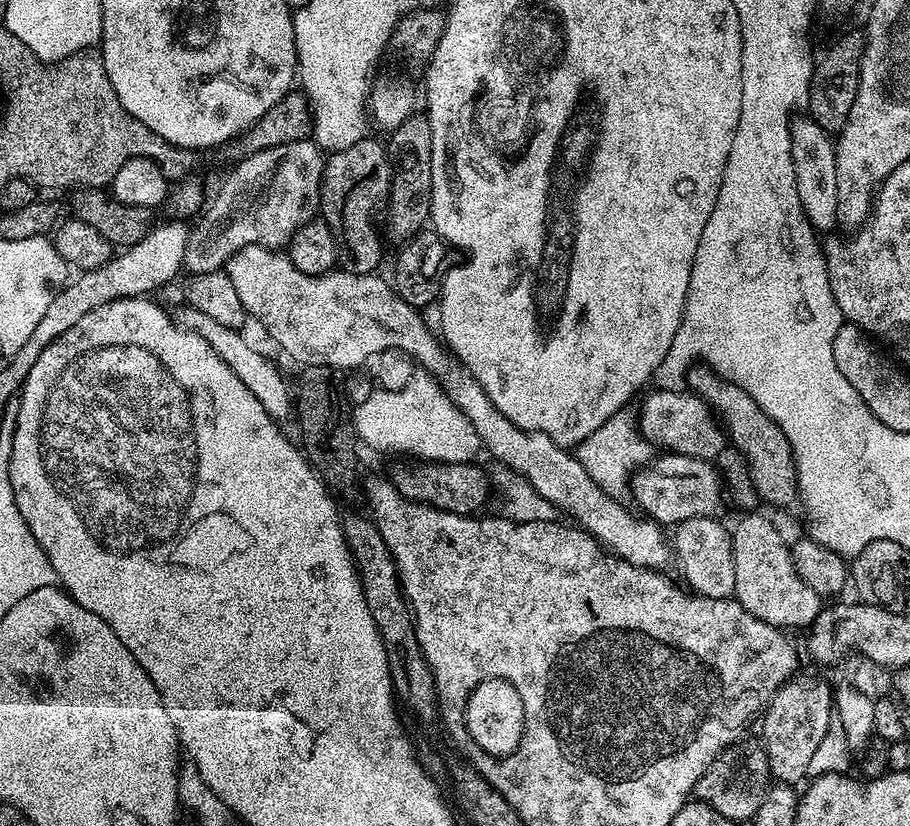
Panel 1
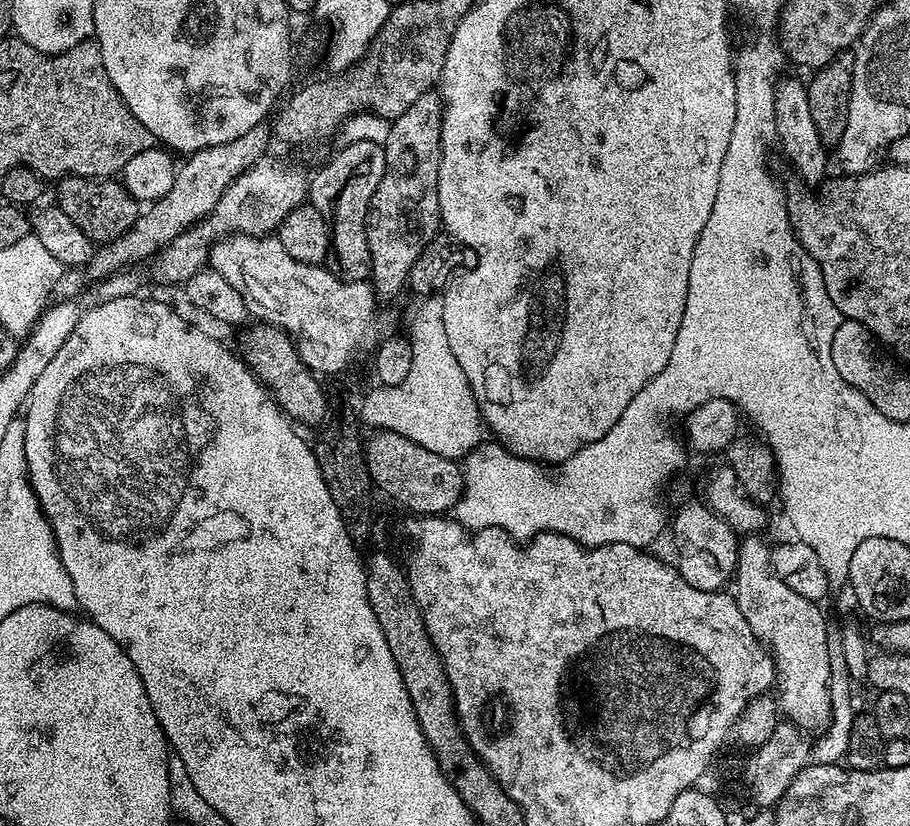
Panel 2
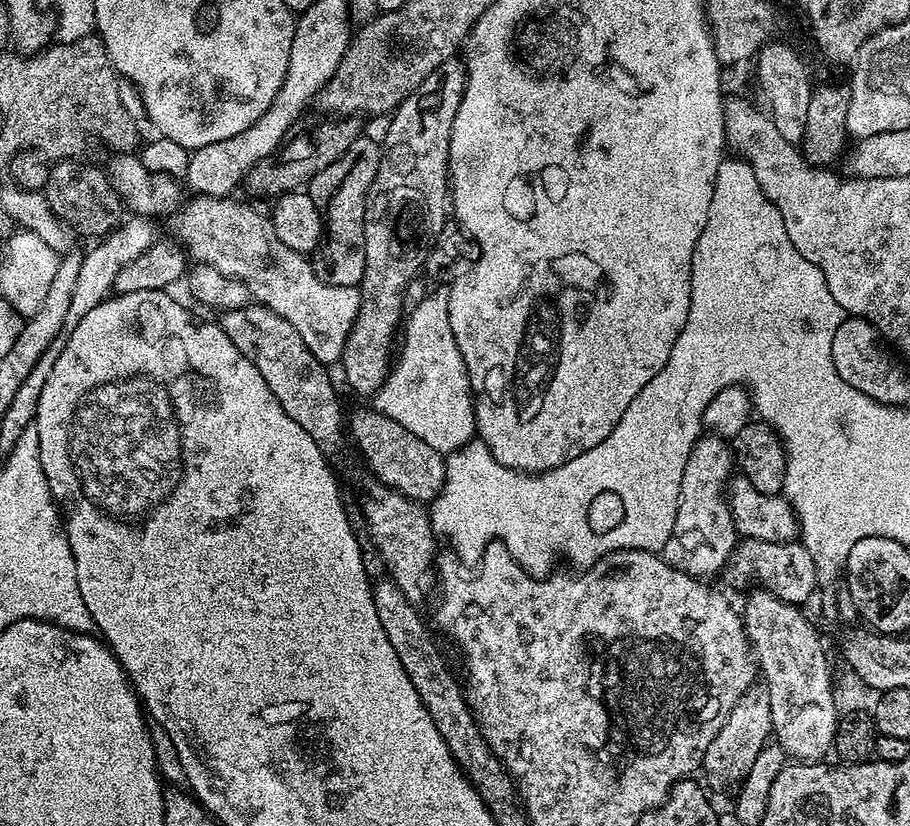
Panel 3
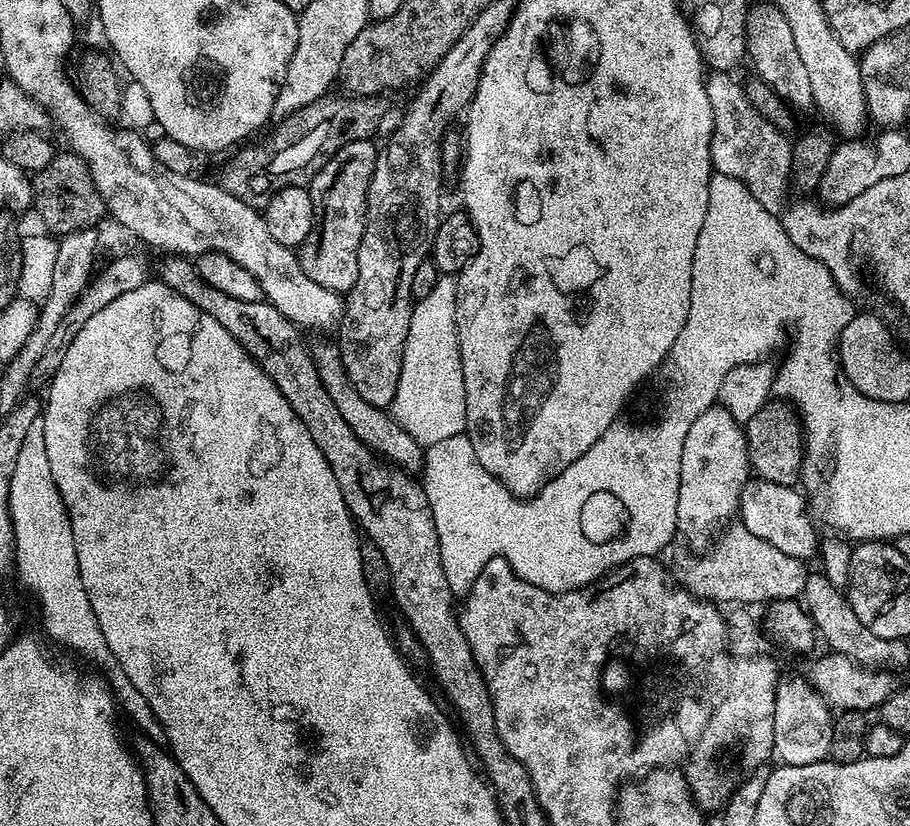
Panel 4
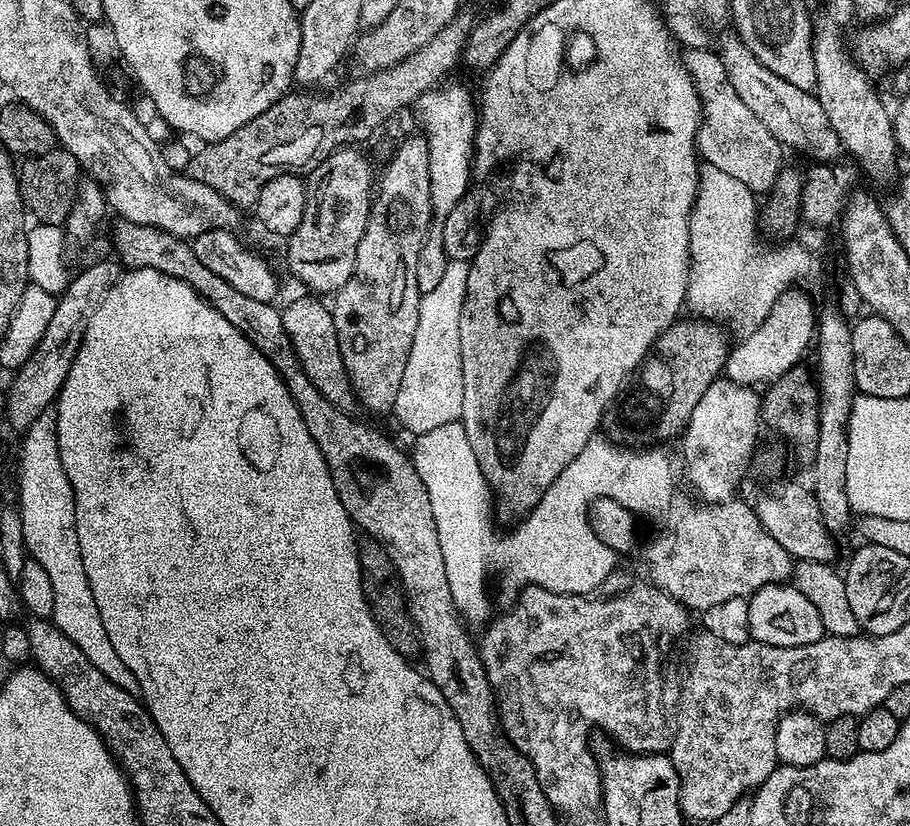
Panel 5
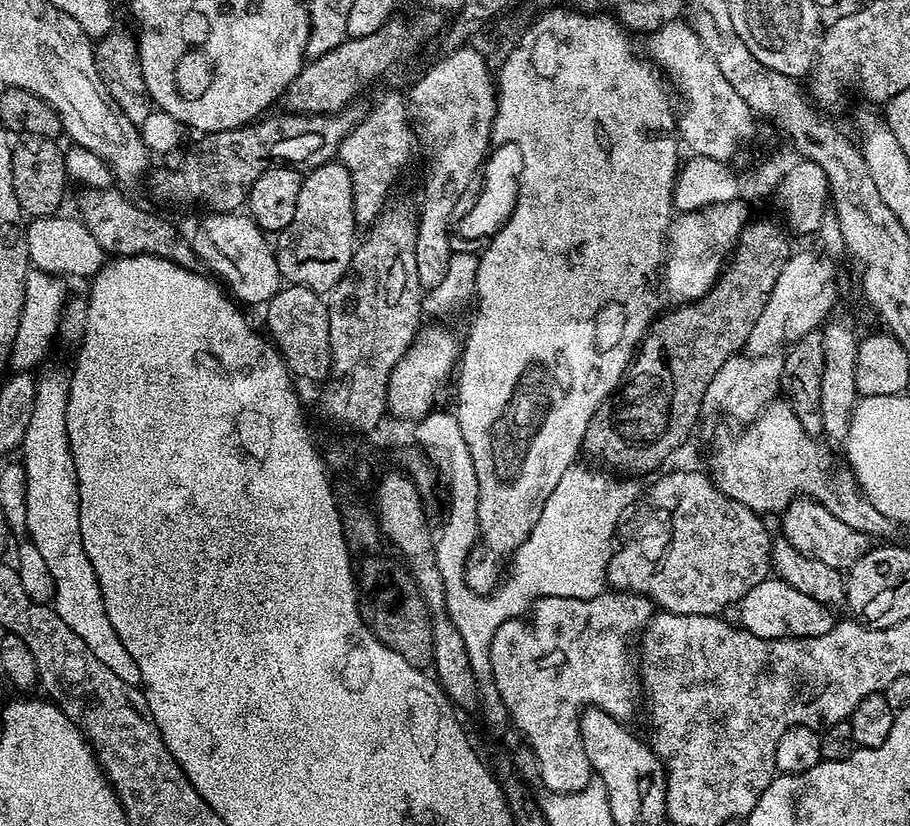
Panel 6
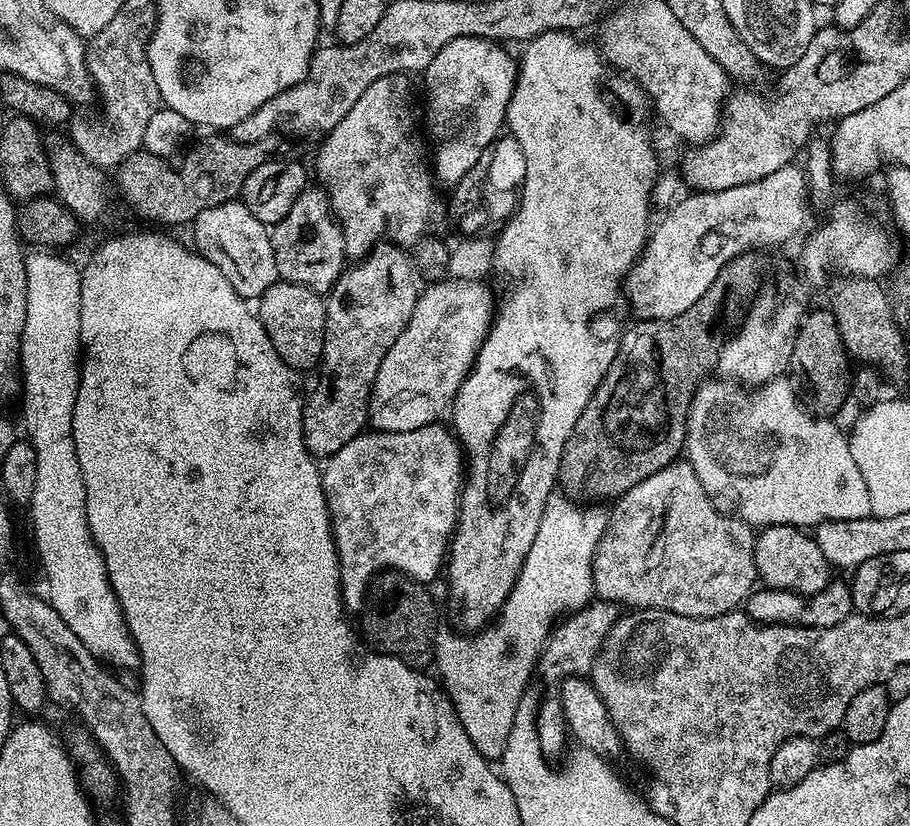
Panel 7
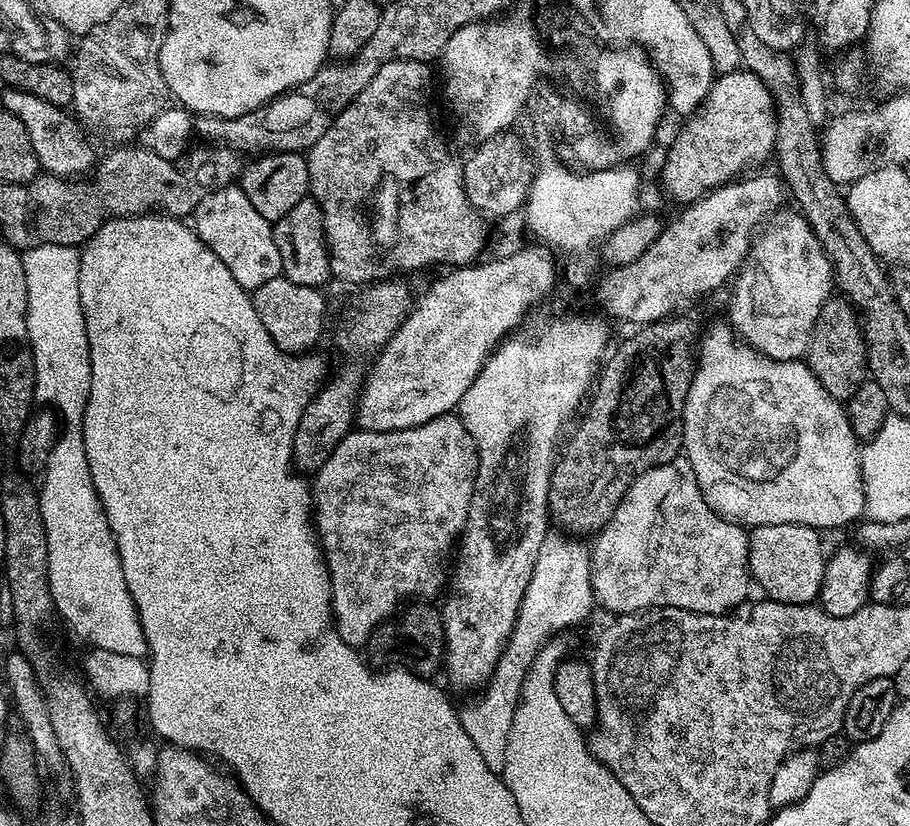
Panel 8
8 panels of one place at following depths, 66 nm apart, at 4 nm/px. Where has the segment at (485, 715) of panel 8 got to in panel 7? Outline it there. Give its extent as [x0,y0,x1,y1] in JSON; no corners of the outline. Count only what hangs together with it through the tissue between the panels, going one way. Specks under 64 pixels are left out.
[434,494,608,762]

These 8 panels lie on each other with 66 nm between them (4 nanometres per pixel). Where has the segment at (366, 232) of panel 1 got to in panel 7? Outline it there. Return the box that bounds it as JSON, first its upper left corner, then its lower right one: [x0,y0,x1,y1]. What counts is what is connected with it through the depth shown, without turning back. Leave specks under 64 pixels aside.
[270,186,346,294]

